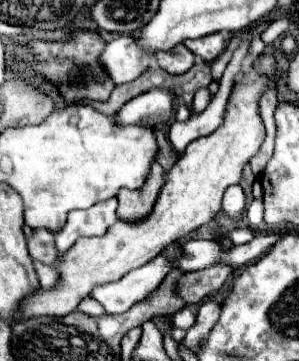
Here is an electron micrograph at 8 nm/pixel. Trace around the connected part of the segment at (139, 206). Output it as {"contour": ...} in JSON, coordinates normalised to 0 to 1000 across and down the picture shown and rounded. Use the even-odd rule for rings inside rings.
{"contour":[[[515,452],[502,490],[488,496],[482,518],[462,529],[401,524],[395,535],[395,607],[408,612],[482,612],[495,590],[508,590],[508,568],[522,562],[522,546],[548,512],[548,468]]]}

